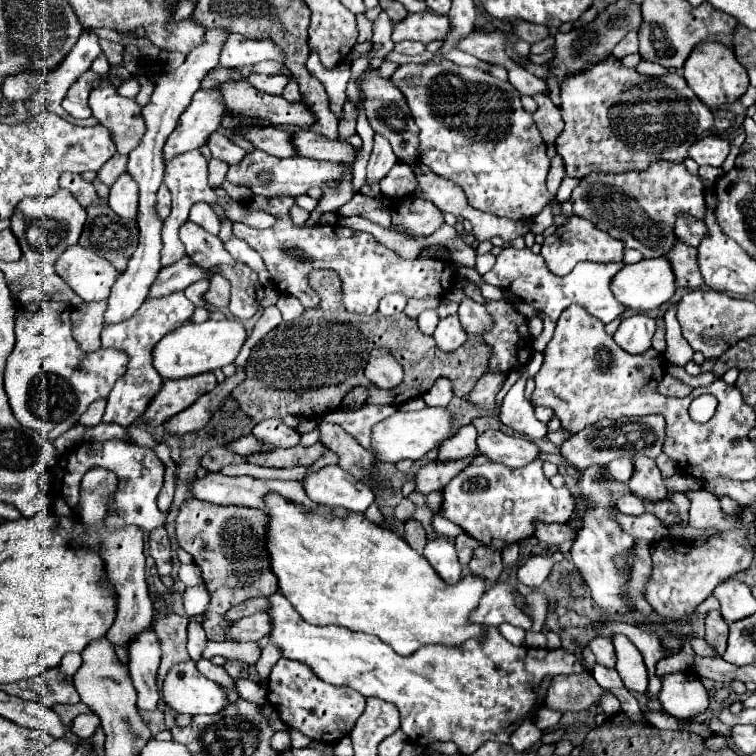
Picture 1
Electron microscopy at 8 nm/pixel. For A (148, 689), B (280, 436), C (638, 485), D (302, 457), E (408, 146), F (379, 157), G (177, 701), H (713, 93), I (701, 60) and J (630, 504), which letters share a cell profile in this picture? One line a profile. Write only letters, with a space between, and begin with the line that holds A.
A
B
C
D
E
F
G
H I
J

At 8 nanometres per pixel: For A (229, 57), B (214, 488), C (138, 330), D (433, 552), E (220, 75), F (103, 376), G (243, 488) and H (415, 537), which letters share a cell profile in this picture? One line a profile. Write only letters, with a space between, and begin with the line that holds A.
A
B G
C
D
E
F
H

